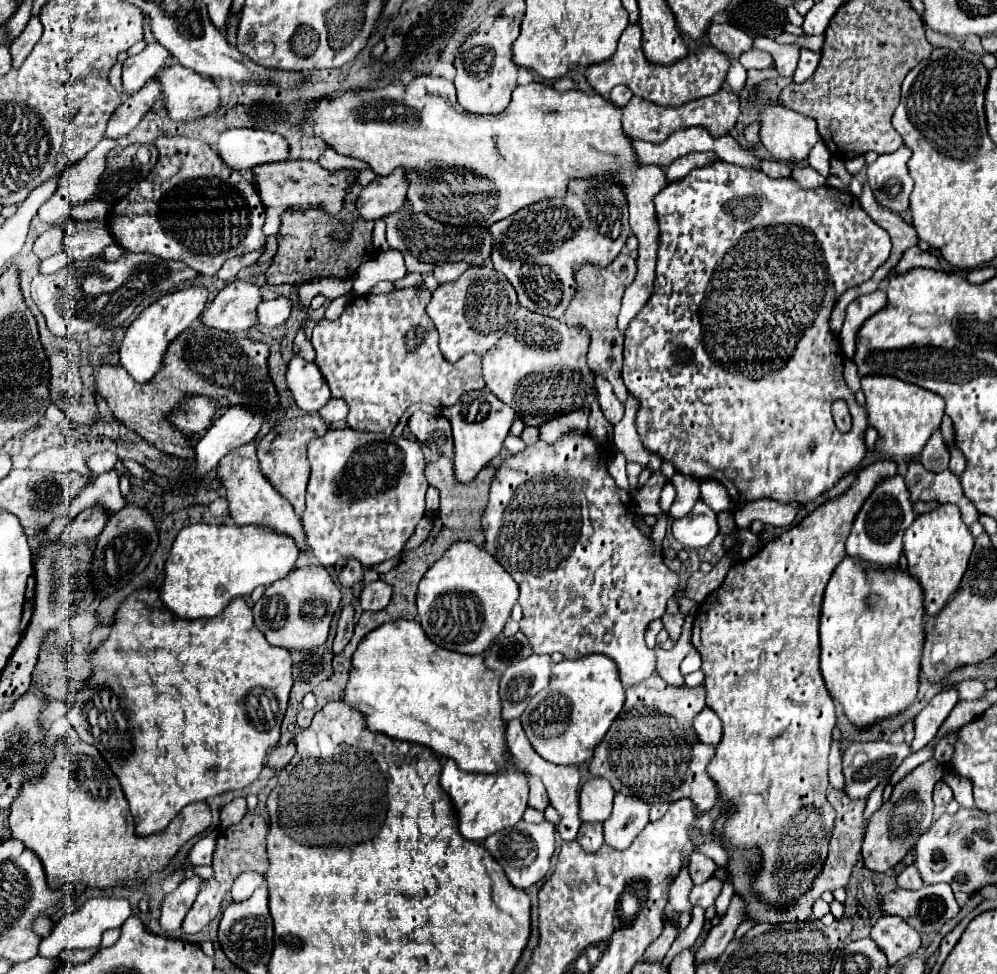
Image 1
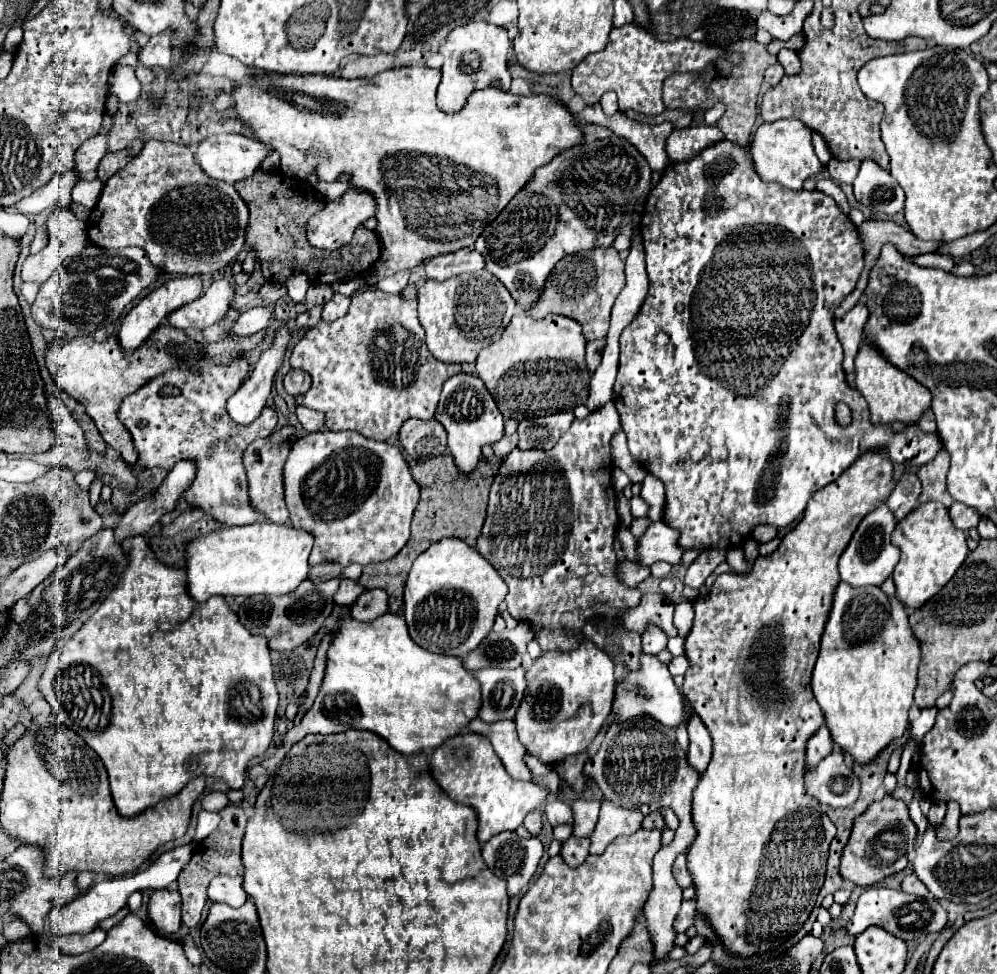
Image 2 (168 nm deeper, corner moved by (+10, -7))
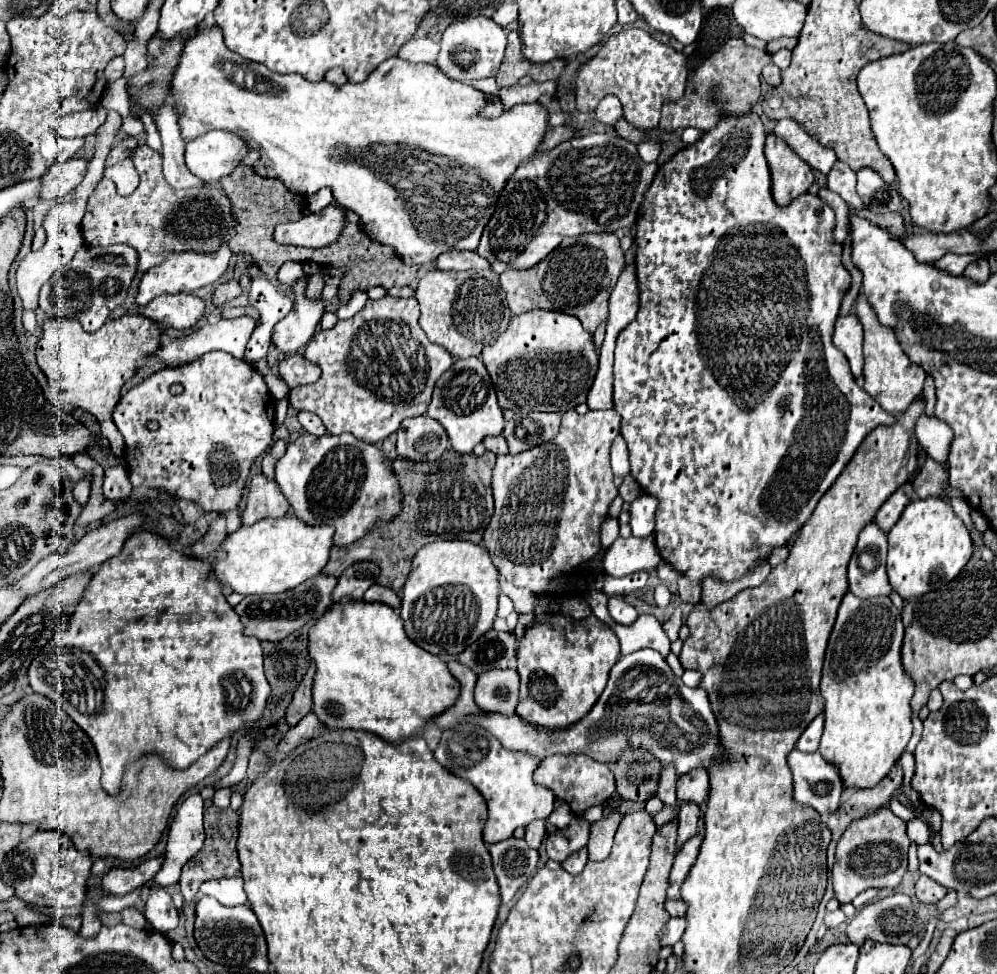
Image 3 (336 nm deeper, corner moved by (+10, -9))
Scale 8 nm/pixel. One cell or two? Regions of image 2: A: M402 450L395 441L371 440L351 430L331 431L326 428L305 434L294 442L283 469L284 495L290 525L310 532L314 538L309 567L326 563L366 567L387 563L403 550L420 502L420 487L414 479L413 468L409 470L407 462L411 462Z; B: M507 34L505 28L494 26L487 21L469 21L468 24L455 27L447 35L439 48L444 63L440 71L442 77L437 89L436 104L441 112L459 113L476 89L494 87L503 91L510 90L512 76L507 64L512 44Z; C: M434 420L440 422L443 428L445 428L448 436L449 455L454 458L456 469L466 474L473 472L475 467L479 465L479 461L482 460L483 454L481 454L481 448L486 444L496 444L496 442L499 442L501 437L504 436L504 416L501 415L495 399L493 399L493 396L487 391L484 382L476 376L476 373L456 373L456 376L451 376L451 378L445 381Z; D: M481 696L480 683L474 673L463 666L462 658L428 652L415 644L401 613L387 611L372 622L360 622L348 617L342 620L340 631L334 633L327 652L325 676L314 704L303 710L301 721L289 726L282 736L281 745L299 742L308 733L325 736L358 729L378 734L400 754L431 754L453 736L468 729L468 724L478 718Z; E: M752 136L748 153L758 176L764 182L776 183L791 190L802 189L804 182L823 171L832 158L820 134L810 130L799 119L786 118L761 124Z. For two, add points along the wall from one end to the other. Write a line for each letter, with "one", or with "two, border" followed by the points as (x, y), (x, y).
A: one
B: one
C: one
D: one
E: two, border (813, 132), (811, 135), (813, 151), (825, 165)

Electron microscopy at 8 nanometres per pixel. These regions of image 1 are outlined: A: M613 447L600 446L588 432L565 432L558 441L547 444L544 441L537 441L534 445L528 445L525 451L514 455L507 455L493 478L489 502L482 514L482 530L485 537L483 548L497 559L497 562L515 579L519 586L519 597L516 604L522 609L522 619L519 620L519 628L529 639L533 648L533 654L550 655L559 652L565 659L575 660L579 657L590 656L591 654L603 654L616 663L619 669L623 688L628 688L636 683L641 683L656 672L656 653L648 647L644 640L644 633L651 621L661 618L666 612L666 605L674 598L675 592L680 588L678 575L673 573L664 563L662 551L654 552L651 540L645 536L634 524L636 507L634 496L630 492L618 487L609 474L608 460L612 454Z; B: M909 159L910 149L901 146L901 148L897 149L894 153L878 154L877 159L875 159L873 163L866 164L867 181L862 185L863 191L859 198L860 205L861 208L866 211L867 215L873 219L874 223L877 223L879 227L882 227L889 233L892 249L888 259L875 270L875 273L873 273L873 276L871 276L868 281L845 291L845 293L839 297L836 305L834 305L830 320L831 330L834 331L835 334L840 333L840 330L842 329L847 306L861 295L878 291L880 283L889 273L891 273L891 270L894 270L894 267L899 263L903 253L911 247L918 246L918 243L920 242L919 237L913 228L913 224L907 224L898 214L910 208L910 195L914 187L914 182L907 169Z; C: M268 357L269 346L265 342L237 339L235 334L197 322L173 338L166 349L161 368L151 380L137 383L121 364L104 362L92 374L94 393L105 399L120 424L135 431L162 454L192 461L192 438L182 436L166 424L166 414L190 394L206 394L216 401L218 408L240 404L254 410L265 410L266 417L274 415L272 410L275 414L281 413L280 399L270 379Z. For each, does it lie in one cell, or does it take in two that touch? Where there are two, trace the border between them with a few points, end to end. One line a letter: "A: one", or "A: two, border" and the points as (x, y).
A: one
B: two, border (867, 181), (867, 187), (874, 198), (882, 206), (893, 210), (897, 214)
C: one

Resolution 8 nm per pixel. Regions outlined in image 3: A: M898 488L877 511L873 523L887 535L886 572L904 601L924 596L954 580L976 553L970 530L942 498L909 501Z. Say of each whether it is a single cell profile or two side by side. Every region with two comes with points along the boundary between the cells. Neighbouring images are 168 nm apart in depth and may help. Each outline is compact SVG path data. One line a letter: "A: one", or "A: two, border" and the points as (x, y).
A: two, border (910, 501), (902, 509), (898, 519), (886, 533)

